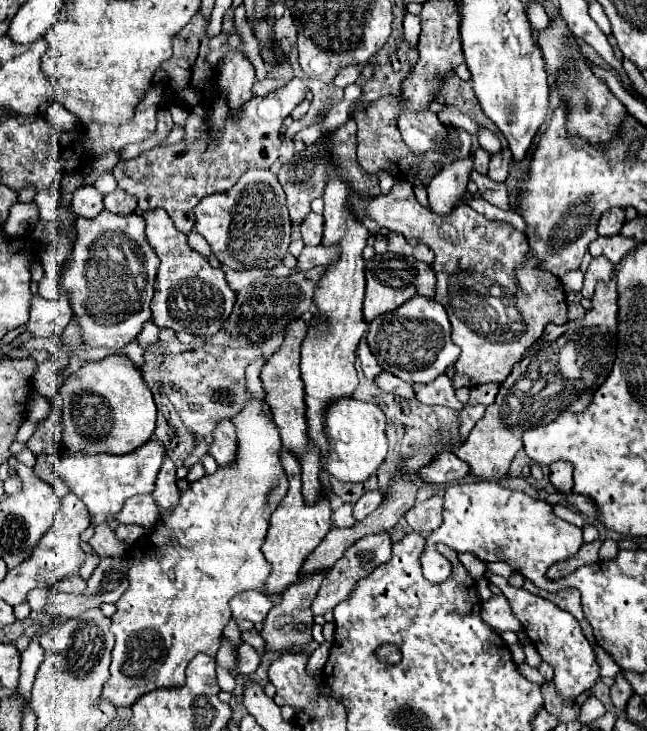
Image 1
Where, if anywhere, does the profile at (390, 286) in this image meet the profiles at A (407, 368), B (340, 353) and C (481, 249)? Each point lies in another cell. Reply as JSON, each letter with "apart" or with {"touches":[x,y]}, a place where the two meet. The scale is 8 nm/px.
{"A":{"touches":[400,305]},"B":{"touches":[364,294]},"C":{"touches":[434,279]}}

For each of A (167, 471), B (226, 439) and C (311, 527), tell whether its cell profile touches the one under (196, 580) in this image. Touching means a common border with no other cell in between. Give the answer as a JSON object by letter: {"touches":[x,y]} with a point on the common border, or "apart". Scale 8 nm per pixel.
{"A":{"touches":[174,505]},"B":{"touches":[235,445]},"C":{"touches":[270,518]}}

